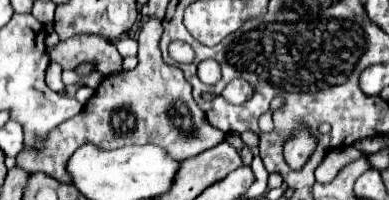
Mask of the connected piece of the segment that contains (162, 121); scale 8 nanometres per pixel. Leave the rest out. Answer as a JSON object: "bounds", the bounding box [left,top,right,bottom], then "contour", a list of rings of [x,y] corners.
{"bounds":[17,16,225,184],"contour":[[[151,16],[139,32],[139,64],[129,72],[105,76],[95,94],[85,102],[79,116],[65,120],[51,132],[47,140],[39,140],[35,148],[23,148],[17,156],[17,166],[27,172],[45,172],[47,176],[71,184],[67,160],[71,154],[91,142],[103,150],[115,150],[125,144],[155,144],[165,148],[175,160],[187,160],[225,140],[225,132],[207,124],[207,118],[191,96],[179,66],[169,66],[161,58],[159,40],[163,34],[161,20]]]}

